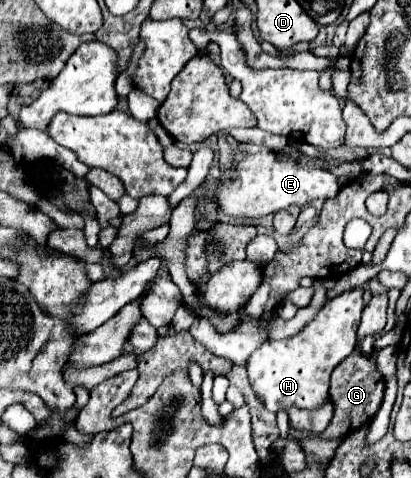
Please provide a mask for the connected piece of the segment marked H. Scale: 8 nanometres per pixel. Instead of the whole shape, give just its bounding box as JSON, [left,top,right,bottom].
[248,289,364,413]

